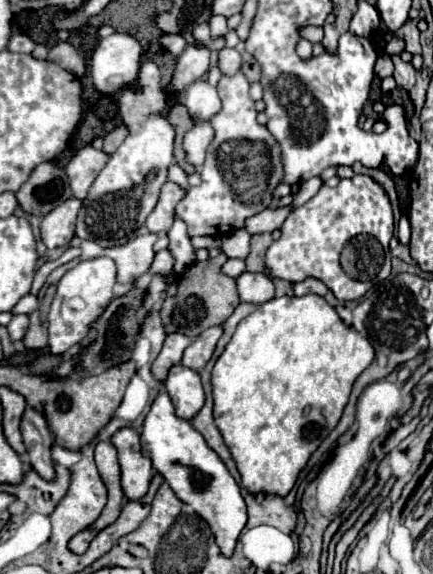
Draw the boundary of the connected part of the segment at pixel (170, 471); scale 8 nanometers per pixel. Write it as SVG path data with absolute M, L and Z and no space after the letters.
M165 391L159 393L145 417L141 447L143 453L151 459L153 469L171 485L173 493L183 503L191 505L203 521L207 521L221 553L231 557L237 545L237 537L247 523L247 509L241 497L241 489L217 453L205 443L203 435L193 429L189 421L175 417L173 403Z

